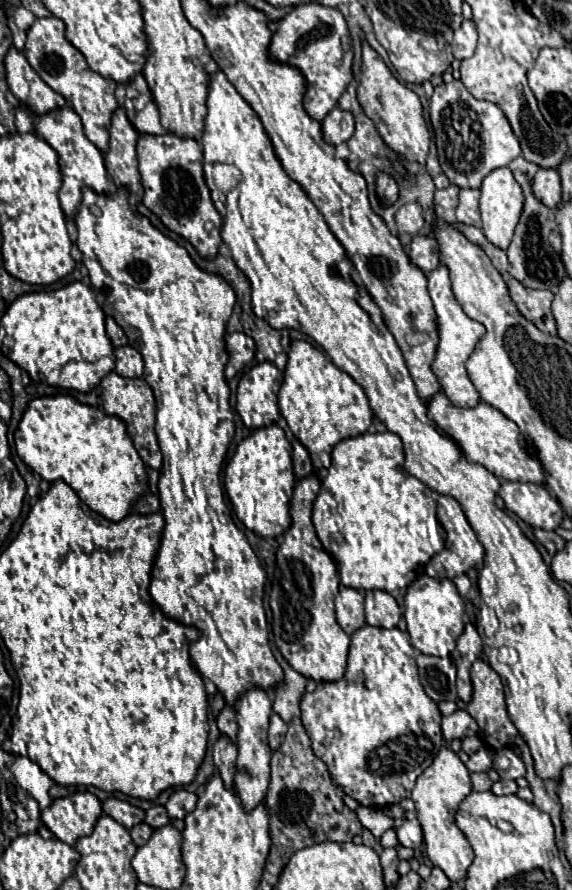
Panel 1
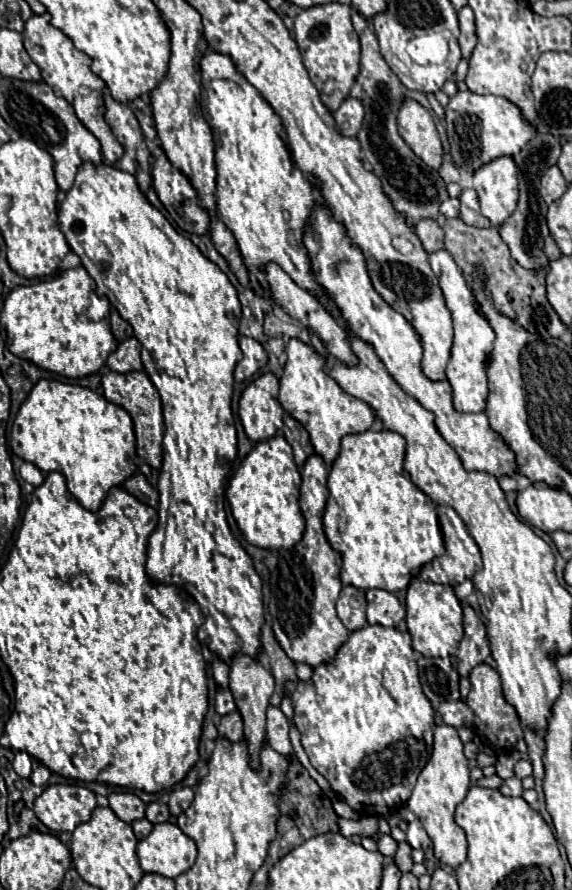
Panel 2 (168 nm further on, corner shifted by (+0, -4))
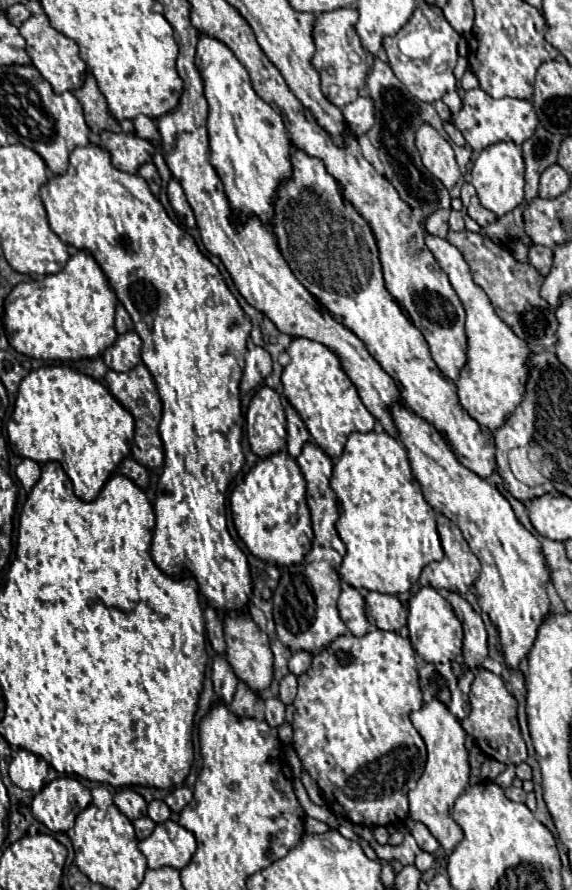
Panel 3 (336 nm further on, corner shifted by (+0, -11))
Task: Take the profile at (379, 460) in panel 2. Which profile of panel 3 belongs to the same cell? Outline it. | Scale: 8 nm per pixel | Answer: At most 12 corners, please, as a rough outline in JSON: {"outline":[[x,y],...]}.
{"outline":[[352,433],[330,487],[348,585],[404,593],[444,557],[404,445]]}

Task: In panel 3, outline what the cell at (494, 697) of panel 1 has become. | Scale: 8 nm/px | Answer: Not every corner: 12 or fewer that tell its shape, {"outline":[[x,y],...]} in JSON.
{"outline":[[480,669],[462,721],[484,755],[518,765],[516,699]]}

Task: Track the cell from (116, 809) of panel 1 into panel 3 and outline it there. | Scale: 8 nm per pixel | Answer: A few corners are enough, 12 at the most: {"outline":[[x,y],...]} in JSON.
{"outline":[[132,789],[114,795],[114,805],[130,819],[146,815],[148,803]]}

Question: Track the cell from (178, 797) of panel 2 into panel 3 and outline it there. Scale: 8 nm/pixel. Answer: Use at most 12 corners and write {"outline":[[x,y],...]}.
{"outline":[[190,787],[172,789],[166,805],[180,813],[192,801]]}

